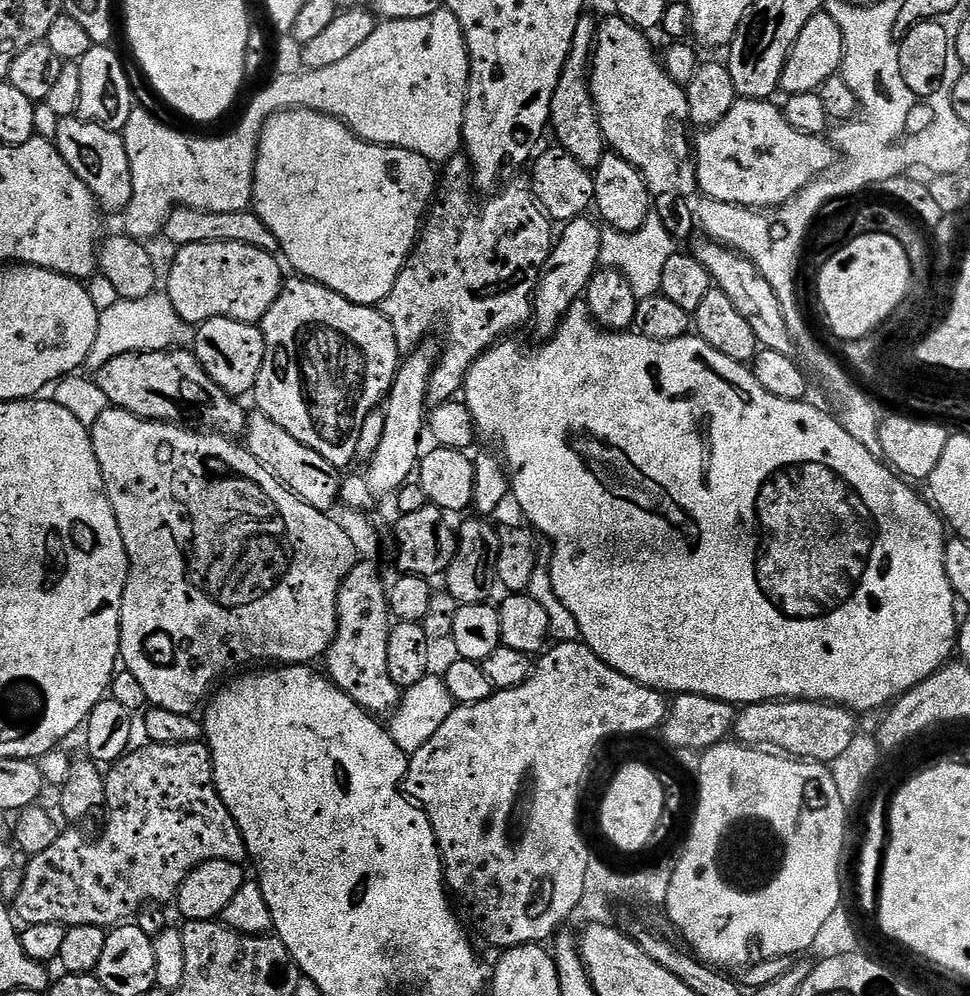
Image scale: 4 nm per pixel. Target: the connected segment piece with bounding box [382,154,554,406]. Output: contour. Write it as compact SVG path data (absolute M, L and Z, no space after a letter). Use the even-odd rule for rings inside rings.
M457 154L443 165L438 176L436 195L432 197L420 235L416 238L416 247L398 274L390 294L386 294L382 302L384 317L394 330L396 345L402 354L414 351L431 333L428 331L444 320L448 344L446 340L430 378L428 402L432 406L457 399L463 393L466 378L480 355L511 337L508 335L515 328L533 319L532 301L536 295L538 278L546 266L546 258L550 258L554 243L553 221L549 220L532 195L531 187L497 191L485 199L489 199L485 204L479 204L472 197L472 192L474 177L467 155Z

